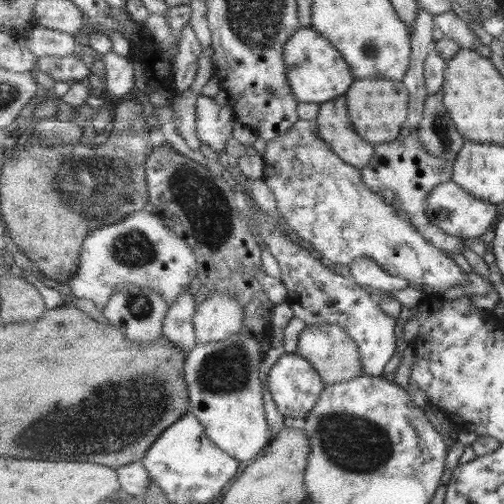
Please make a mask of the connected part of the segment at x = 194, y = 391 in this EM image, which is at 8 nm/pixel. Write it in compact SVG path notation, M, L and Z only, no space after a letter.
M241 331L224 341L198 342L185 365L191 412L200 419L209 438L242 465L256 460L270 444L259 371L263 360L260 348L256 338Z

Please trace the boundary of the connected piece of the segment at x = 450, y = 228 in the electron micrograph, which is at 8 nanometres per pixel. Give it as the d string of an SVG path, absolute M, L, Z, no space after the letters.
M445 182L435 187L428 198L428 217L441 227L447 234L472 240L483 236L489 226L500 224L501 218L497 214L497 205L477 198L469 191L465 191L455 182Z

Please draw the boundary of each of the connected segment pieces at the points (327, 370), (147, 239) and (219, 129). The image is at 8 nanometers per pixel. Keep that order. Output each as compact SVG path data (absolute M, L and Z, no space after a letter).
M308 325L301 333L297 353L313 363L326 385L353 380L364 375L360 347L352 335L339 325Z
M143 209L129 214L117 224L95 230L85 240L80 259L80 269L69 282L69 292L75 292L79 300L91 300L102 313L112 294L125 285L156 290L165 297L170 308L198 276L197 256L193 248L162 216Z
M201 95L197 101L197 132L202 144L207 144L216 154L226 152L225 140L231 139L231 112L217 104L213 97Z

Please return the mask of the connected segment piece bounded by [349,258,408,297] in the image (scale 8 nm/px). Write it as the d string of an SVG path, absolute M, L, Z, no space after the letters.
M357 258L350 265L351 278L361 287L369 286L382 291L382 296L390 295L391 290L407 288L408 280L389 274L378 262L371 258Z

